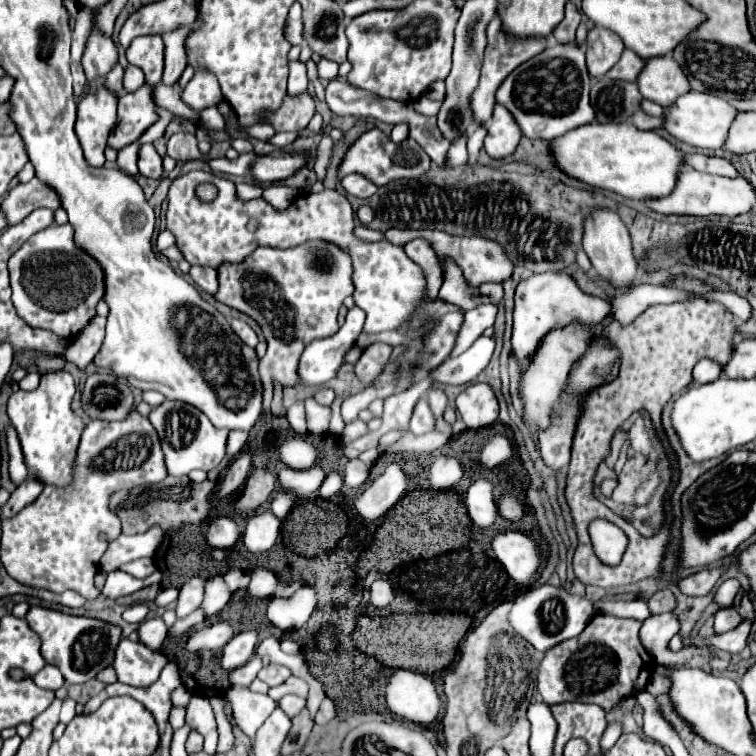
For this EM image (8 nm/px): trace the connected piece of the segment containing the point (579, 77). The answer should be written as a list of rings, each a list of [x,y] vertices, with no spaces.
[[[550,44],[538,56],[530,58],[522,66],[518,66],[498,88],[498,104],[510,108],[514,118],[518,120],[522,134],[528,138],[546,138],[554,140],[574,130],[586,122],[592,122],[592,106],[590,106],[590,74],[586,66],[586,48],[580,44]]]

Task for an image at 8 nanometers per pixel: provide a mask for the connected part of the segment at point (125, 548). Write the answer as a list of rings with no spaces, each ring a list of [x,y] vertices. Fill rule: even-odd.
[[[150,528],[150,532],[138,536],[120,536],[110,542],[108,550],[100,560],[100,568],[104,572],[112,572],[138,558],[154,556],[160,540],[162,540],[162,532],[158,532],[158,528]]]

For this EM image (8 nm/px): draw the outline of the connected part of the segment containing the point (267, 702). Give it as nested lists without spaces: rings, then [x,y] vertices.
[[[230,686],[224,698],[232,706],[234,722],[240,730],[246,732],[246,736],[254,738],[258,728],[264,724],[264,720],[270,716],[270,712],[278,706],[270,696],[250,692],[246,686]]]

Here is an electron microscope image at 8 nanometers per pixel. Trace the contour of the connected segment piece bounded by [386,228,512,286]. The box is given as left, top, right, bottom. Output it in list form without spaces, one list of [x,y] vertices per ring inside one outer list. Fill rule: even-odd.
[[[390,228],[386,232],[386,240],[392,244],[406,244],[410,240],[414,240],[416,236],[422,236],[426,240],[430,240],[430,244],[434,246],[434,250],[438,252],[438,258],[442,262],[442,258],[450,256],[456,260],[456,264],[464,270],[464,276],[470,284],[478,286],[482,282],[504,282],[512,276],[512,264],[510,260],[506,260],[506,256],[502,256],[502,248],[498,248],[498,244],[494,244],[492,240],[482,240],[480,236],[470,236],[470,238],[456,238],[450,236],[446,232],[430,232],[430,230],[418,230],[418,232],[406,232],[400,228]]]

